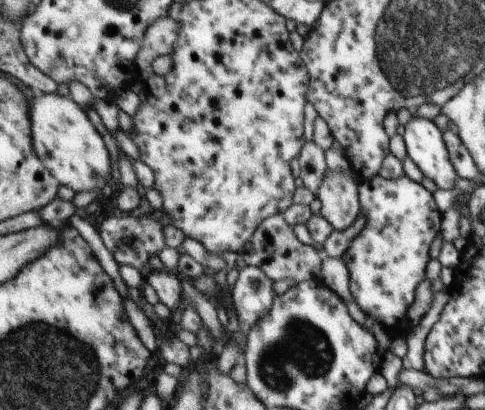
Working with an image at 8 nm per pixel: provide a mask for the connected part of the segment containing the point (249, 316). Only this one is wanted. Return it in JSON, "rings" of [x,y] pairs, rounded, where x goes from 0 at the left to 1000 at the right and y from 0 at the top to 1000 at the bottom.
{"rings":[[[526,646],[493,663],[493,680],[476,707],[499,812],[513,815],[524,793],[561,759],[573,724],[563,685]]]}

